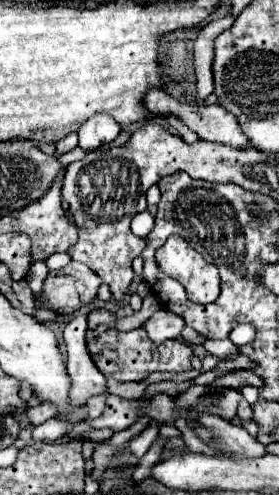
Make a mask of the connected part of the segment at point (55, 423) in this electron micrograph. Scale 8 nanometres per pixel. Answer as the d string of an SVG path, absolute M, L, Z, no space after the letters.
M46 420L44 424L38 424L32 428L34 440L58 440L66 436L72 430L72 424L66 424L66 420Z

